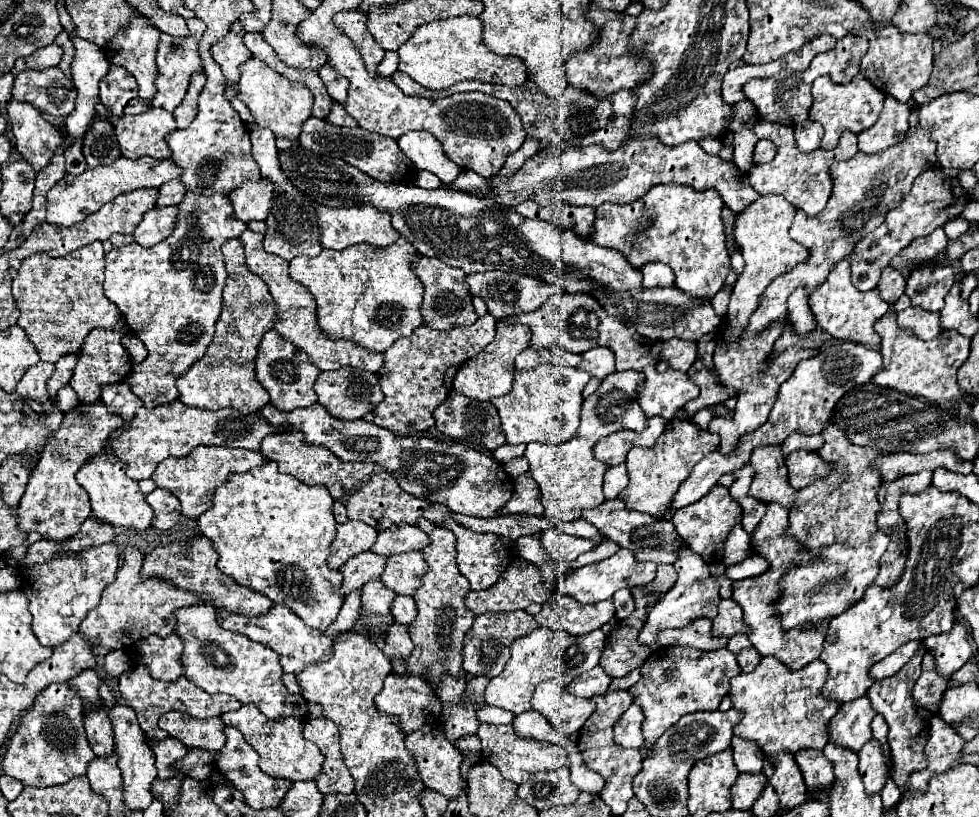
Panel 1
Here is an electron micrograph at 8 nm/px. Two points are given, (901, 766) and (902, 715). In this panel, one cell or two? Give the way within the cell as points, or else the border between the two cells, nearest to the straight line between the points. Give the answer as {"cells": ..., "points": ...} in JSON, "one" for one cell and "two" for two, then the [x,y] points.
{"cells":"one","points":[[900,737]]}

